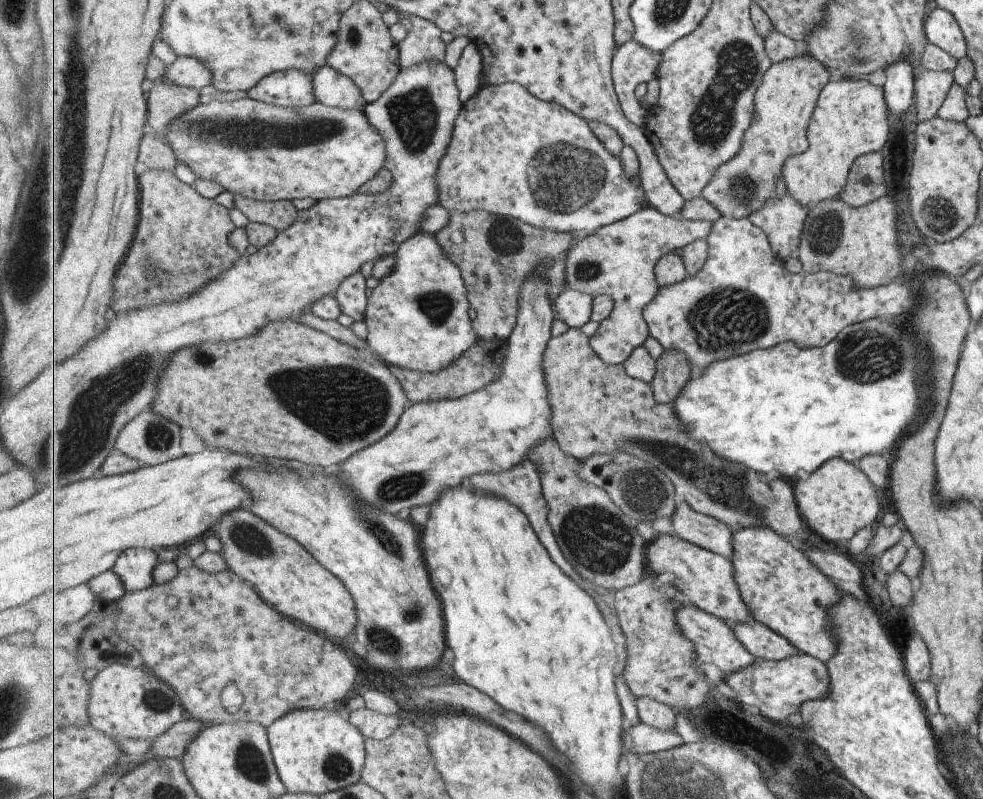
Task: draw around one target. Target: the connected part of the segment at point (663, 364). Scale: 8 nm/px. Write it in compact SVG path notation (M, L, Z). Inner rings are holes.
M666 350L656 360L657 374L652 382L657 404L675 404L685 385L691 380L691 364L679 350Z

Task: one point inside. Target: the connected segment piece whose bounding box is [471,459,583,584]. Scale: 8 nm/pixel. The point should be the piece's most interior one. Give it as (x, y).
(523, 486)

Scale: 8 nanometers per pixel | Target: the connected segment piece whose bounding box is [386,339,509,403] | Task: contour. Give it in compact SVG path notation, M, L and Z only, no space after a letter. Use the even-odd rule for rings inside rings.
M479 339L477 344L474 344L471 350L467 350L467 353L463 354L457 362L453 362L451 366L447 366L445 370L435 372L435 374L405 370L405 368L393 366L389 362L386 364L391 368L391 372L401 380L401 386L405 388L405 394L409 396L410 403L431 402L431 400L435 402L435 400L462 398L471 392L483 390L485 386L495 382L503 372L503 362L507 352L509 352L508 340Z

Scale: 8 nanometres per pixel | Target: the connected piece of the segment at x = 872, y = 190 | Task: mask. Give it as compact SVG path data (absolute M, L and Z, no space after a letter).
M881 151L863 154L850 170L846 186L836 198L842 199L847 205L859 208L887 194L883 177L883 158Z

